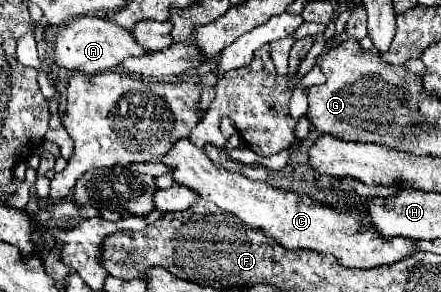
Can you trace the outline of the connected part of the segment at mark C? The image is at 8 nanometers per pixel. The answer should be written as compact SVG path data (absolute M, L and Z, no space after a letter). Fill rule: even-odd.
M177 140L169 154L165 156L167 166L173 168L173 178L195 190L203 200L215 202L219 208L235 214L251 228L261 228L273 240L285 248L309 248L321 254L333 254L345 268L375 268L383 264L393 264L415 252L409 238L381 238L367 220L337 214L321 202L309 196L299 196L269 186L267 182L251 182L239 174L233 174L217 164L213 164L203 148L197 148L189 140Z

